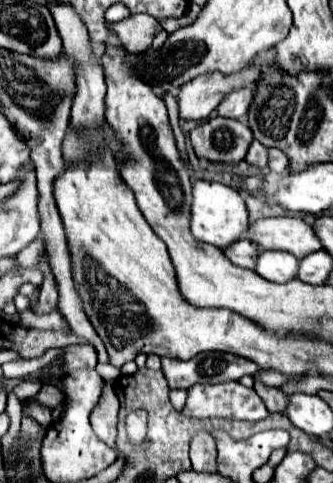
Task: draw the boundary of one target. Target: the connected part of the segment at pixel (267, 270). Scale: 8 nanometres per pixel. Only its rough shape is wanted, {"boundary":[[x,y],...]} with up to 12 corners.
{"boundary":[[278,250],[258,254],[254,272],[266,280],[296,278],[298,258]]}

